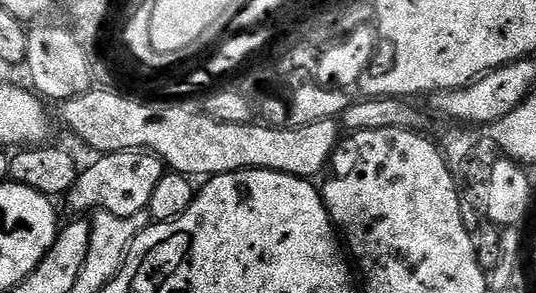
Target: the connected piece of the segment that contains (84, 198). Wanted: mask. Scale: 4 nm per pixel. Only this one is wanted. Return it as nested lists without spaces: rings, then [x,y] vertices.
[[[112,151],[98,157],[91,167],[83,166],[78,172],[78,180],[76,185],[72,185],[68,196],[70,207],[76,213],[86,213],[82,211],[90,211],[89,213],[97,213],[99,211],[107,211],[108,213],[116,213],[116,217],[132,217],[132,213],[140,213],[149,208],[152,201],[152,193],[156,190],[156,185],[160,181],[160,177],[164,174],[164,164],[157,155],[143,151]]]

